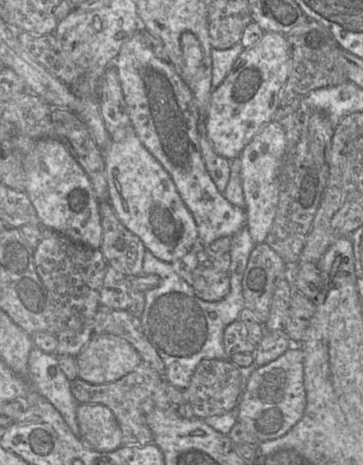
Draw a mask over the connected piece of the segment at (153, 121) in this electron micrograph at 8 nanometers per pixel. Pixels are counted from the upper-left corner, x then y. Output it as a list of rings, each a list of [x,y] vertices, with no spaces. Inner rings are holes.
[[[140,30],[122,45],[113,64],[118,72],[131,126],[144,147],[169,173],[182,201],[195,220],[199,243],[205,246],[221,237],[235,235],[246,225],[246,212],[224,197],[205,167],[199,143],[200,115],[188,85],[171,63],[158,58],[146,46]]]

